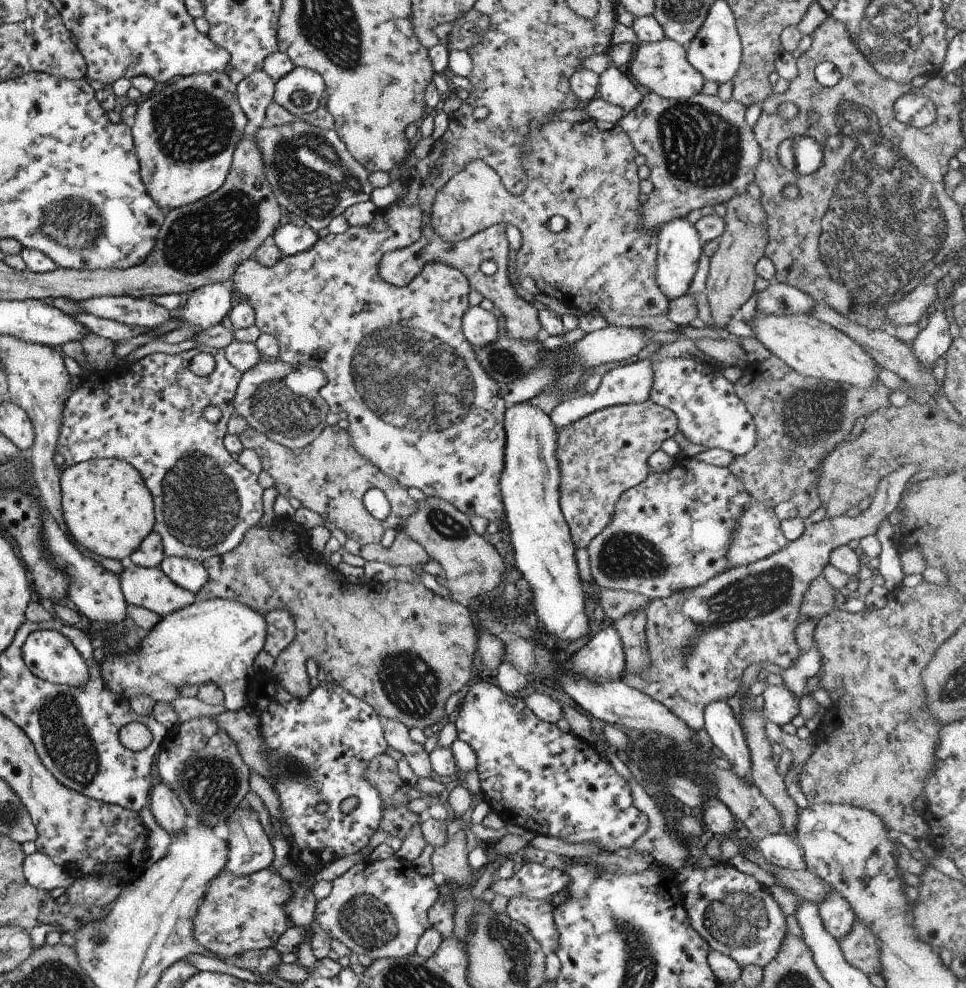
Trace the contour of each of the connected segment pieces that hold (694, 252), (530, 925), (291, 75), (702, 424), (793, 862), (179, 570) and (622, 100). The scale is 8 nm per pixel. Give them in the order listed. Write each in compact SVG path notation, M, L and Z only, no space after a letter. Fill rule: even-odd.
M685 217L666 221L665 224L661 224L660 229L655 234L657 240L655 244L656 267L654 279L663 296L666 296L668 300L676 299L686 294L689 282L695 274L697 260L701 253L699 235L696 233L693 224L687 222Z
M513 897L508 899L505 914L525 926L543 954L556 949L557 931L552 917L553 906L547 900L529 900Z
M294 66L274 83L272 102L300 118L318 107L323 90L324 82L317 72Z
M657 351L648 360L653 373L648 399L676 416L679 432L693 445L723 449L735 457L754 447L756 430L753 419L735 394L733 385L721 375L721 370L712 363L661 356Z
M787 834L765 835L754 843L763 858L775 867L790 871L807 868L802 848Z
M163 557L159 568L171 582L195 594L206 581L206 570L196 560L183 557Z
M612 65L598 76L598 86L600 98L620 106L624 110L622 114L628 113L642 99L638 87Z

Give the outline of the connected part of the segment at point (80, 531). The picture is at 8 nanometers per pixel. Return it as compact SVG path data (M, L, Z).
M116 458L69 465L59 479L62 515L68 533L83 548L113 560L128 557L153 531L154 506L139 471Z

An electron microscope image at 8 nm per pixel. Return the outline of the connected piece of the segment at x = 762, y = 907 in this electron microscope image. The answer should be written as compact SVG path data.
M693 859L685 863L680 869L675 871L674 879L677 881L677 888L679 892L682 893L682 901L684 904L685 912L687 913L687 918L691 928L707 943L710 950L717 951L718 953L724 954L726 957L732 958L740 967L746 967L747 965L755 965L763 968L768 962L773 960L773 957L777 954L778 948L780 947L780 942L786 935L785 928L785 916L775 900L769 895L768 889L761 886L753 877L739 872L734 869L728 862L727 863L717 863L715 865L700 868L694 865Z

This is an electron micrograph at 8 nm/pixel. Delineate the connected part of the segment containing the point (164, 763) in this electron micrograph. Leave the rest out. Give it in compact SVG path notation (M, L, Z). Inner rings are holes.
M213 716L195 717L176 724L159 746L155 768L157 768L158 779L173 791L183 805L188 820L205 824L212 829L217 824L225 825L226 820L245 802L245 796L250 791L248 787L250 770L242 761L234 740L217 726Z

